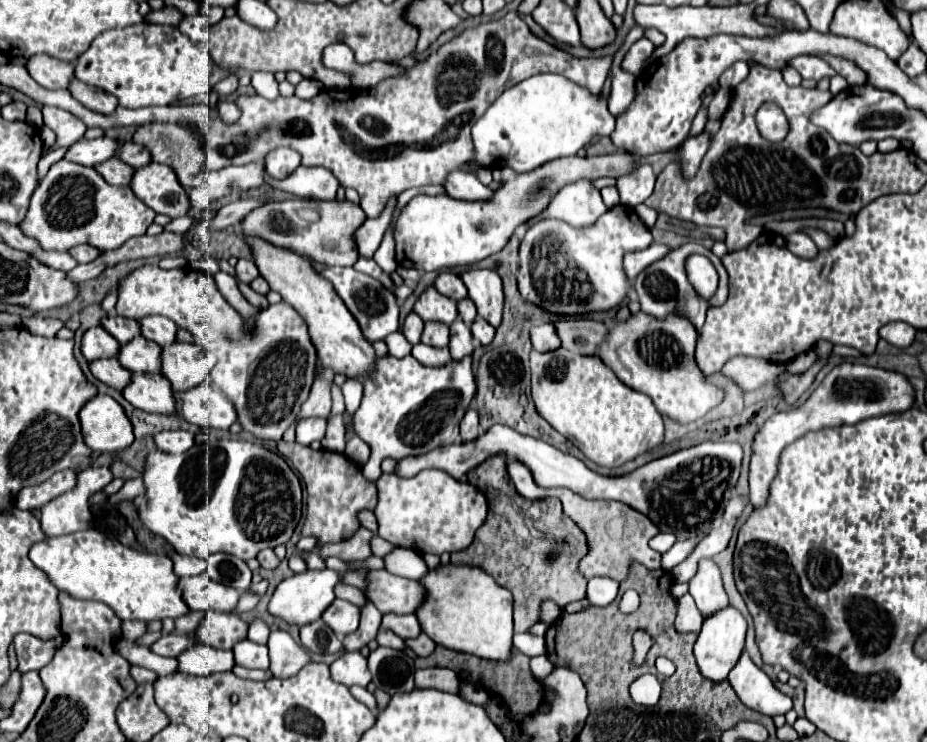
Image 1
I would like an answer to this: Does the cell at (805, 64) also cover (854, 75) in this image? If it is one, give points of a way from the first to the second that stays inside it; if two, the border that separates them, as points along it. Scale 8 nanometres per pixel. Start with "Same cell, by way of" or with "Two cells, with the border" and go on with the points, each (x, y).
Two cells, with the border (821, 55), (822, 58), (825, 61), (828, 61), (829, 65), (833, 67), (833, 69), (836, 71), (836, 74)

